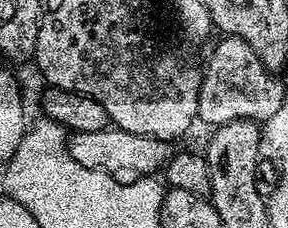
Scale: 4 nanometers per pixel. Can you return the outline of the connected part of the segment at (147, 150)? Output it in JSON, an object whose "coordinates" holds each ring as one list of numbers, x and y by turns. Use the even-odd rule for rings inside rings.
{"coordinates":[[108,128,101,132,72,133,67,139,67,153,85,168,100,170,119,182,135,182,141,176,158,175,172,157,173,146,171,142]]}

